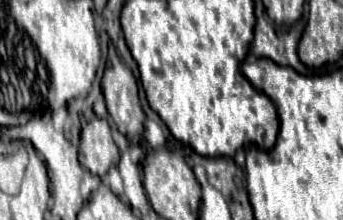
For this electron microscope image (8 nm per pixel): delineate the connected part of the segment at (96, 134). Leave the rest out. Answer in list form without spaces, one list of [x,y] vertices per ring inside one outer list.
[[[93,117],[81,131],[79,145],[79,161],[93,175],[101,177],[109,171],[111,165],[119,161],[119,149],[111,137],[111,129],[107,121]]]

